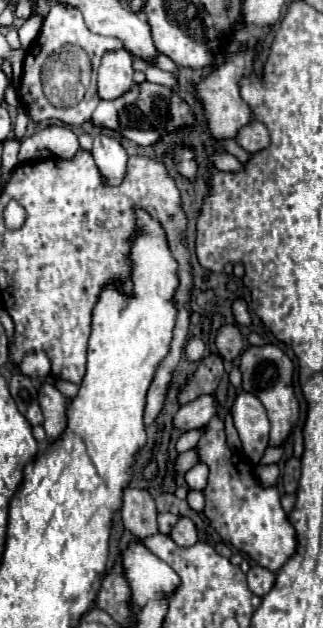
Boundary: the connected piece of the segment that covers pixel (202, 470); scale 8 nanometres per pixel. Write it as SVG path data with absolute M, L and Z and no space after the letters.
M198 462L192 470L186 472L186 482L192 490L202 490L206 486L206 480L208 480L208 466Z

